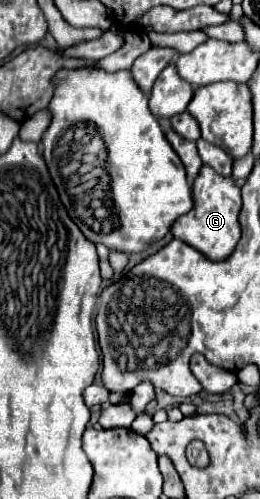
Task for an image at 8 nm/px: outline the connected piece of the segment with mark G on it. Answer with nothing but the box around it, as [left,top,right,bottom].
[171,165,241,261]

